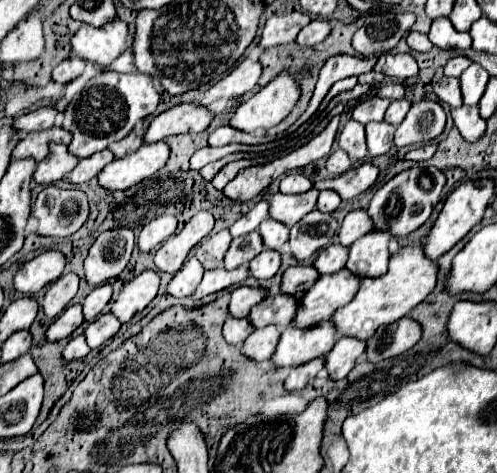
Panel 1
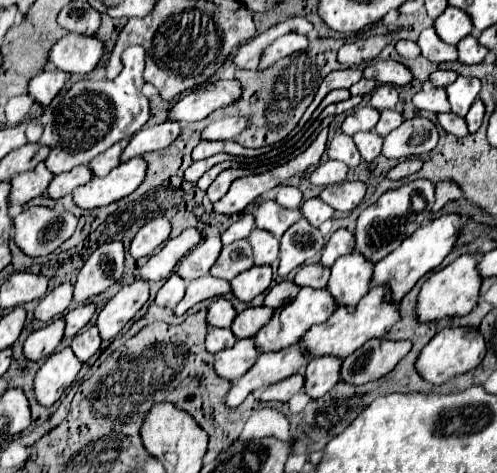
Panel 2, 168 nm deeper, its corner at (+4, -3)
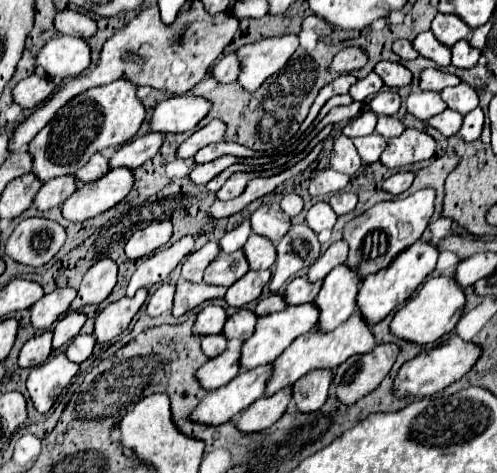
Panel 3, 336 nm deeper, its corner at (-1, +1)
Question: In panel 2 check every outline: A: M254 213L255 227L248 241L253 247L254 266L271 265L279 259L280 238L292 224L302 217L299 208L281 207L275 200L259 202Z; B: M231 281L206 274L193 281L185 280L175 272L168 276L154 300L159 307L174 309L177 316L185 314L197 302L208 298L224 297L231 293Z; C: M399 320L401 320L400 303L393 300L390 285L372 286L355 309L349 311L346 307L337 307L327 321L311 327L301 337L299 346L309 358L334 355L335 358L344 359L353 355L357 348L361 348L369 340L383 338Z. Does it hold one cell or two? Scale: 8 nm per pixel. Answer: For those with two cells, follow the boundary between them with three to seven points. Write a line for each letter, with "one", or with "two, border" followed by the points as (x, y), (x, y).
A: two, border (255, 227), (269, 231), (279, 239)
B: two, border (188, 281), (184, 295), (174, 308)
C: one

